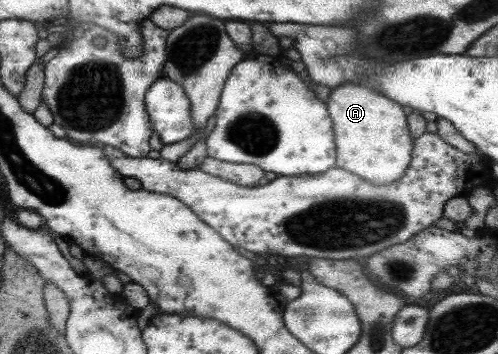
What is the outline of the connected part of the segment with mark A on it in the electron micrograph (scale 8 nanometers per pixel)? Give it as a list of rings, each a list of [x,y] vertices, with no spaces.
[[[346,84],[332,92],[327,109],[335,132],[335,167],[375,185],[392,184],[404,176],[410,164],[414,140],[407,127],[408,114],[402,106],[364,84]]]

